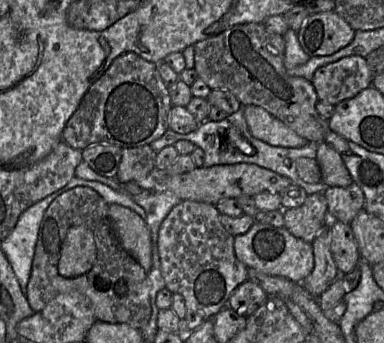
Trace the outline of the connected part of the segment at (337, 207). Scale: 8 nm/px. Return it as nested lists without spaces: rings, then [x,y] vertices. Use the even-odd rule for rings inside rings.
[[[355,182],[347,187],[327,186],[323,194],[327,200],[328,215],[332,220],[350,225],[364,209],[364,194]]]

